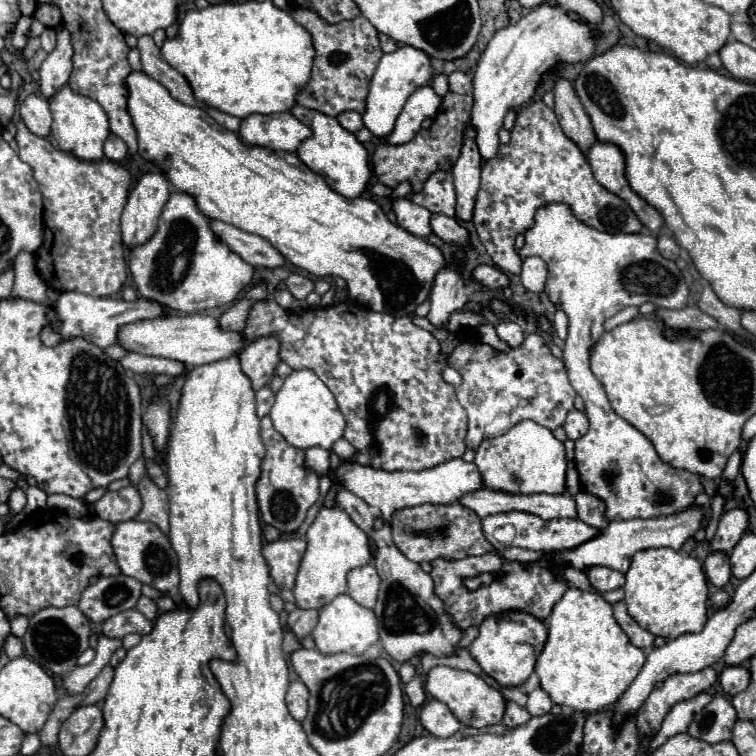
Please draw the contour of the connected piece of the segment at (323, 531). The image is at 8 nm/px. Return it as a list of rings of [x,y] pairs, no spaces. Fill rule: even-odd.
[[[321,508],[315,522],[307,530],[307,552],[297,572],[293,588],[295,604],[303,610],[321,610],[335,596],[347,590],[347,572],[371,562],[369,538],[353,524],[353,520],[341,508]]]

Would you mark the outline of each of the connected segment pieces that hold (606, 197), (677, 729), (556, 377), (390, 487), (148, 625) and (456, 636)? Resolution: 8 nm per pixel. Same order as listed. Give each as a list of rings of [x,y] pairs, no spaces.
[[[537,100],[517,112],[509,144],[499,146],[497,156],[483,164],[481,190],[477,194],[473,212],[477,236],[483,242],[487,254],[503,272],[521,274],[523,260],[515,250],[515,236],[527,232],[527,228],[533,224],[535,210],[551,202],[569,204],[581,222],[601,232],[643,232],[643,224],[629,204],[595,180],[585,154],[563,134],[555,112],[547,108],[543,100]]]
[[[701,692],[701,694],[697,694],[697,696],[691,698],[691,700],[683,700],[683,702],[675,704],[675,706],[669,710],[669,714],[665,716],[661,730],[659,730],[659,732],[653,736],[653,740],[649,742],[649,754],[651,754],[655,748],[659,748],[667,738],[671,738],[671,736],[675,736],[675,734],[686,732],[689,724],[691,724],[691,720],[693,720],[693,716],[695,716],[705,704],[709,704],[709,702],[711,702],[711,694]]]
[[[527,334],[519,348],[509,352],[497,352],[483,342],[461,340],[453,354],[447,356],[447,364],[461,374],[461,384],[455,388],[459,404],[469,416],[467,446],[477,446],[499,432],[513,428],[521,420],[533,420],[549,430],[563,424],[567,412],[573,410],[575,390],[569,384],[567,370],[559,358],[549,352],[543,336]]]
[[[453,458],[449,462],[443,462],[435,468],[421,470],[421,472],[383,472],[359,464],[343,462],[335,470],[335,474],[331,474],[331,478],[341,480],[349,492],[363,498],[369,506],[379,508],[385,522],[389,522],[393,510],[419,506],[419,504],[453,504],[459,502],[461,496],[483,488],[483,478],[477,466],[473,462],[465,462],[463,458]]]
[[[137,610],[119,612],[119,616],[111,616],[111,620],[103,622],[103,636],[107,636],[107,638],[123,638],[131,632],[145,636],[151,630],[153,630],[153,622],[147,620]]]
[[[385,524],[381,530],[373,532],[377,544],[375,568],[381,576],[377,606],[373,608],[379,620],[379,638],[383,650],[397,662],[409,662],[421,652],[433,656],[453,656],[457,644],[463,636],[461,628],[455,626],[453,618],[445,612],[443,602],[435,594],[433,578],[421,570],[417,562],[405,558],[391,540],[391,528]]]

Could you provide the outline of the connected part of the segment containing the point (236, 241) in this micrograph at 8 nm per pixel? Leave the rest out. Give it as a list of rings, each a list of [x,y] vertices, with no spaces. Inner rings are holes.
[[[211,220],[211,230],[217,234],[221,242],[225,242],[237,256],[241,256],[251,266],[279,268],[285,262],[285,258],[267,240],[263,240],[257,234],[243,232],[221,220]]]

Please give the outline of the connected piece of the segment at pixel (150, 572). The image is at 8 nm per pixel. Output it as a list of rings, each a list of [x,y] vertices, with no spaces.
[[[117,522],[111,546],[117,558],[117,564],[125,576],[137,578],[143,584],[149,584],[163,592],[169,598],[179,596],[179,570],[177,570],[177,554],[171,548],[169,538],[155,526],[147,522]]]

